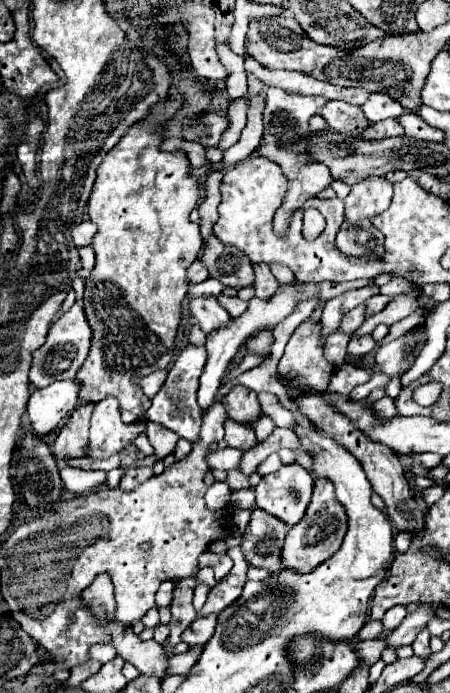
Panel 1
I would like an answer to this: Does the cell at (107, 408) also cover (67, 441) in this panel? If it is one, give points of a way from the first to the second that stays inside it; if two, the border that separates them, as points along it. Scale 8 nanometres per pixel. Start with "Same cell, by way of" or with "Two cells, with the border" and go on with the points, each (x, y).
Two cells, with the border (85, 456), (85, 446), (87, 445), (87, 440), (89, 439), (89, 424), (94, 410), (95, 402)

